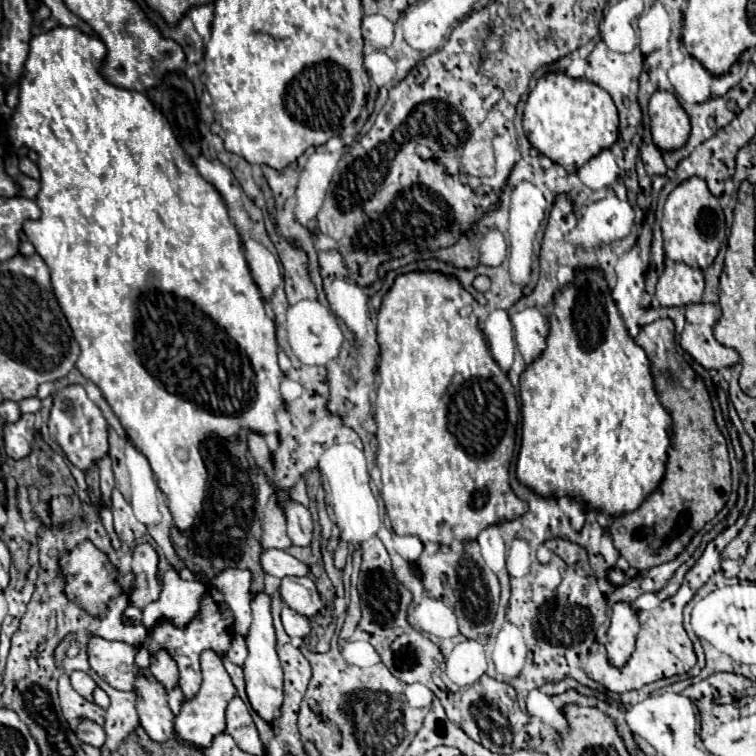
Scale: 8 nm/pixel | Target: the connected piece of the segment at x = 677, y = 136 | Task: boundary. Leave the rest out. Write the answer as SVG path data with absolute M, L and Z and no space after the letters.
M656 91L650 99L652 137L658 149L680 149L690 135L688 113L680 107L678 99L670 91Z

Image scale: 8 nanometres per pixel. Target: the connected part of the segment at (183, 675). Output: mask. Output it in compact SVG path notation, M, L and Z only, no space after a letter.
M210 585L206 589L206 593L200 597L200 609L188 625L176 627L170 621L160 619L152 627L152 631L150 631L152 637L150 637L148 651L150 651L150 655L154 655L160 649L164 649L176 661L178 671L180 671L180 689L184 693L184 701L190 701L200 689L200 655L202 655L202 651L210 649L216 655L224 657L228 653L230 645L232 645L232 637L234 637L232 627L234 627L234 615L230 611L228 603L224 601L224 593L214 585Z

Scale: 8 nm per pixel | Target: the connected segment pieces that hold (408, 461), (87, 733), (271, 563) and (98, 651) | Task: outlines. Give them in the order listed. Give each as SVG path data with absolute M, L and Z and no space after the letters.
M410 271L402 273L394 279L392 287L382 299L380 313L378 313L378 345L380 345L380 361L378 361L378 391L374 403L374 419L376 419L376 439L378 439L378 455L376 465L382 473L382 499L386 503L386 513L390 517L392 529L396 535L416 535L422 543L434 541L440 545L450 545L454 539L476 539L476 535L494 523L520 517L528 511L528 503L520 499L510 487L510 461L514 455L514 441L516 441L516 427L518 427L518 403L516 391L508 379L508 375L498 367L494 357L488 351L486 339L482 329L478 327L476 315L478 303L476 299L460 285L460 281L452 275L440 271Z
M84 719L76 731L76 735L80 737L82 743L88 743L88 745L94 745L94 747L102 747L104 741L106 741L106 733L100 725Z
M266 549L262 555L262 567L268 575L274 575L278 579L282 577L290 577L290 575L298 575L298 577L306 577L310 573L310 569L298 561L296 557L292 557L286 551L278 551L278 549Z
M92 637L88 643L90 667L114 689L134 691L134 657L138 645Z

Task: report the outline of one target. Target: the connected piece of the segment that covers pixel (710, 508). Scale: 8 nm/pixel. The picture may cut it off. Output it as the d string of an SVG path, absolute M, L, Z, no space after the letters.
M658 319L644 325L634 341L646 351L658 399L674 421L662 483L636 511L616 515L610 523L614 547L630 567L644 571L672 561L688 545L692 535L724 507L732 491L732 481L726 439L716 427L710 395L702 377L696 375L680 357L672 319Z

